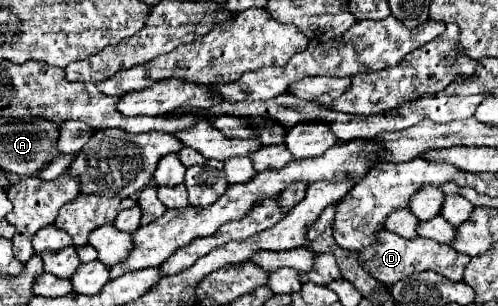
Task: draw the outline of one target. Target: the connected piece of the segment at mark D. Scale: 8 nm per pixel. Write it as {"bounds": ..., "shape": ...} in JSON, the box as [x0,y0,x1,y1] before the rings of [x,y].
{"bounds":[360,230,470,286],"shape":[[[382,230],[376,236],[376,244],[372,244],[370,248],[364,248],[360,252],[360,262],[362,262],[362,268],[368,274],[372,274],[376,280],[380,280],[386,286],[392,286],[398,280],[410,276],[412,272],[422,272],[422,270],[438,272],[438,274],[446,276],[448,280],[462,280],[462,274],[464,274],[464,268],[470,262],[470,256],[460,254],[452,246],[438,244],[434,240],[428,240],[428,238],[406,240],[406,238],[396,236],[396,234],[388,232],[388,230]]]}

